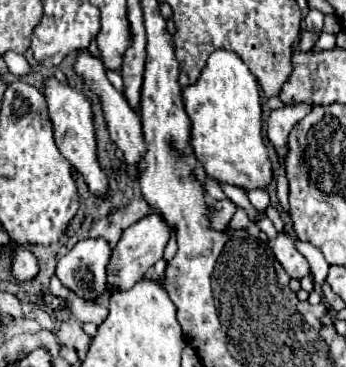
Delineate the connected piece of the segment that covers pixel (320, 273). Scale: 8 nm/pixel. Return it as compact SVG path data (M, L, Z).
M296 241L296 249L308 259L314 283L322 285L326 280L330 265L326 262L320 249L312 247L310 243L302 243L302 241Z

